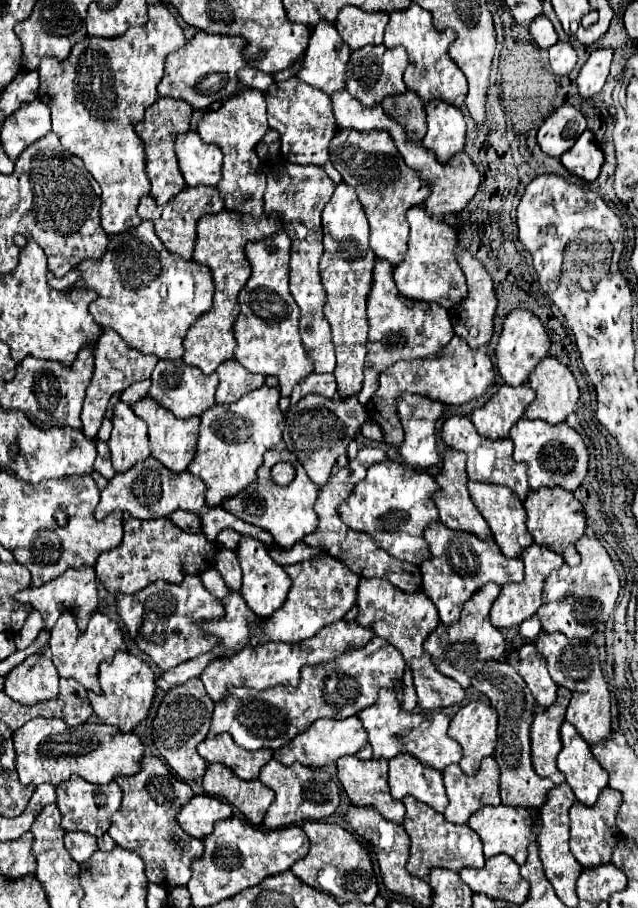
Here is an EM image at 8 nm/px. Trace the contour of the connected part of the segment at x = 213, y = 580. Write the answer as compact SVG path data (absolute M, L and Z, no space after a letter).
M211 568L211 570L205 570L205 574L201 574L199 576L201 578L201 582L203 582L203 586L209 590L209 592L213 592L215 594L215 598L225 598L225 594L229 592L229 588L225 586L225 580L215 572L215 568Z

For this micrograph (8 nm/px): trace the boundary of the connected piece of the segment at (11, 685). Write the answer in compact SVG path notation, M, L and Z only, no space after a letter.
M29 656L5 676L3 692L25 706L49 702L59 694L59 674L49 656Z

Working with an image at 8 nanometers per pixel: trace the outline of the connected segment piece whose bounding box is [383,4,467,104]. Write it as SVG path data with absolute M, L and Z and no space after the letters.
M413 4L409 10L399 10L397 14L391 14L389 26L385 30L385 40L383 40L383 44L389 48L395 48L395 46L407 48L409 66L407 66L405 76L403 76L407 88L417 92L423 102L443 100L447 104L453 104L453 100L459 94L467 94L465 74L447 54L447 48L451 42L453 42L453 30L449 30L449 34L439 32L433 26L431 14L417 4Z

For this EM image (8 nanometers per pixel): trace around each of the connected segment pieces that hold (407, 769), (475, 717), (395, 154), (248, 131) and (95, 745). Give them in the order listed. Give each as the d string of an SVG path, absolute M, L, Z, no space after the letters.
M411 754L389 760L389 788L391 796L397 800L411 794L437 812L443 812L447 806L443 774L431 766L421 764Z
M479 700L463 706L449 726L449 736L463 748L459 766L473 776L485 756L491 756L497 742L497 710Z
M345 128L333 138L333 144L331 144L333 164L343 176L343 180L357 190L363 212L367 214L371 226L369 238L371 250L377 254L377 258L385 258L395 266L395 262L401 262L407 250L409 224L405 220L405 212L411 206L421 204L429 196L429 186L421 182L421 178L403 162L399 150L393 144L393 138L385 130L359 132Z
M241 88L237 94L225 100L219 110L209 110L197 126L199 136L205 142L217 144L225 154L223 178L217 184L217 190L225 200L225 208L237 210L241 214L249 214L253 218L263 214L263 190L267 180L261 162L255 154L255 146L265 136L267 130L269 124L265 114L265 96L261 90L255 88Z
M33 718L25 726L21 726L17 732L13 732L13 744L15 744L15 754L17 754L17 772L21 784L53 784L59 786L69 780L71 774L79 774L83 780L91 784L109 784L115 776L131 776L139 770L139 760L143 758L143 744L141 740L133 734L127 732L123 734L117 730L117 726L109 724L91 724L85 722L81 726L67 726L61 720L47 720L47 718Z

